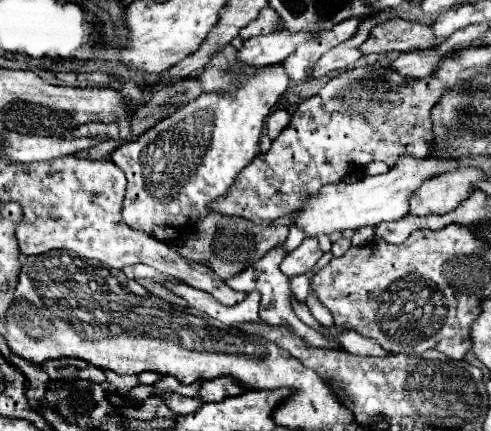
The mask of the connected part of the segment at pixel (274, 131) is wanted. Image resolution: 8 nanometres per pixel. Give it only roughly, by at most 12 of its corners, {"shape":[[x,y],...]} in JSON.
{"shape":[[274,110],[266,120],[266,132],[274,138],[290,122],[288,110]]}

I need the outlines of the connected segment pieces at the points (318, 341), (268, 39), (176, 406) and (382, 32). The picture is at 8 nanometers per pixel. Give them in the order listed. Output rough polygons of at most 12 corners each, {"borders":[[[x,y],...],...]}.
{"borders":[[[284,246],[234,278],[232,290],[262,294],[260,318],[286,326],[310,346],[338,342],[308,328],[292,308],[290,278],[280,272]],[[276,30],[244,40],[238,60],[254,68],[278,64],[316,32]],[[166,392],[162,400],[172,411],[193,413],[204,405],[201,399]],[[390,18],[360,48],[364,54],[426,50],[432,26]]]}

